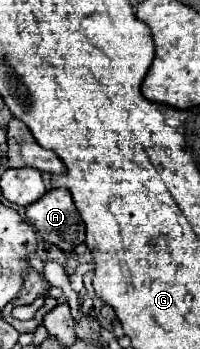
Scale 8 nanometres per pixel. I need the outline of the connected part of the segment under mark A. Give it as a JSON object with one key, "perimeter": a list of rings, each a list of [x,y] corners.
{"perimeter":[[[54,188],[38,202],[26,206],[26,216],[38,234],[62,252],[72,252],[84,242],[86,226],[66,188]]]}

